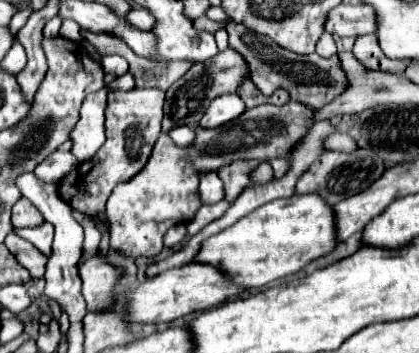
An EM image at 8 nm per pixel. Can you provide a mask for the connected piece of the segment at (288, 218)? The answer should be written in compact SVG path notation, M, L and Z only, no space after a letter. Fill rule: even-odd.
M311 193L277 199L255 209L233 227L209 237L195 261L221 267L229 271L233 283L259 289L275 279L299 273L307 263L333 251L339 245L335 225L335 211L321 195Z

